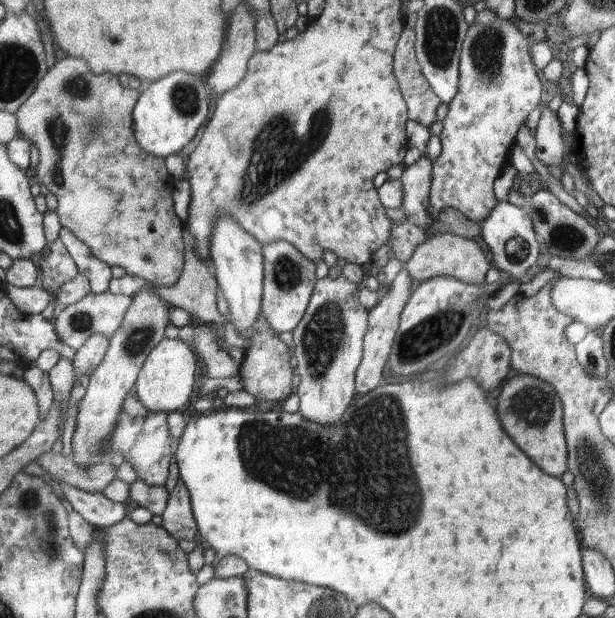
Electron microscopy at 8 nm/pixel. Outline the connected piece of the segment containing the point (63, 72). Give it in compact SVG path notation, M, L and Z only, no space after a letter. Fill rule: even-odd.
M67 56L55 63L53 67L47 70L42 77L34 92L22 102L22 105L16 112L16 121L20 132L25 137L29 137L38 148L39 164L36 166L36 177L40 181L40 185L48 188L50 193L57 196L57 209L60 223L62 227L67 227L80 241L83 241L100 261L108 265L123 267L127 274L134 274L144 278L150 284L156 286L167 286L176 283L181 276L182 268L185 262L184 257L184 240L183 228L184 222L176 215L174 211L174 201L172 191L174 191L175 177L168 173L165 166L165 158L158 157L140 149L137 141L134 141L133 119L132 113L141 89L130 89L122 86L118 80L118 76L112 73L104 73L96 75L92 73L88 63L84 59L72 58Z

